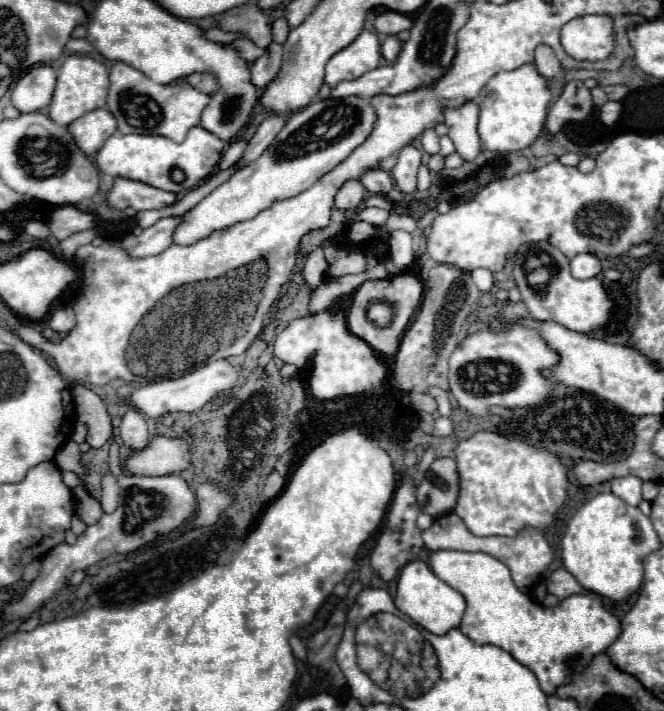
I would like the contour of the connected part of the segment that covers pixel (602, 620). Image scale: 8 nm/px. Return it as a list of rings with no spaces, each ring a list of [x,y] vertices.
[[[436,551],[428,559],[432,571],[436,577],[446,581],[450,587],[458,589],[462,597],[466,599],[466,611],[464,619],[460,623],[460,631],[470,637],[478,645],[498,645],[500,649],[506,649],[512,653],[514,659],[518,659],[522,665],[526,665],[540,681],[540,687],[546,695],[552,695],[560,685],[570,681],[572,669],[586,669],[590,663],[590,657],[596,657],[598,653],[604,653],[622,631],[620,621],[604,609],[602,597],[598,593],[574,593],[562,599],[556,607],[544,607],[532,600],[526,593],[516,589],[510,577],[510,569],[500,563],[496,557],[490,557],[488,553],[464,553],[464,551]]]

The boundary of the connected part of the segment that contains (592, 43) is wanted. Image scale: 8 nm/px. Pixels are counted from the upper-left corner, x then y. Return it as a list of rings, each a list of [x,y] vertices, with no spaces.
[[[604,15],[572,19],[562,29],[562,45],[566,53],[578,61],[606,59],[614,47],[612,19]]]

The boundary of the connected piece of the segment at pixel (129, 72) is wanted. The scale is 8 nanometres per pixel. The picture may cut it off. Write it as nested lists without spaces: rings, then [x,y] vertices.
[[[114,63],[110,67],[110,93],[106,109],[116,117],[120,133],[148,133],[162,135],[172,141],[184,141],[186,133],[192,127],[200,125],[202,111],[208,103],[210,95],[200,93],[192,85],[158,85],[150,77],[126,63]]]

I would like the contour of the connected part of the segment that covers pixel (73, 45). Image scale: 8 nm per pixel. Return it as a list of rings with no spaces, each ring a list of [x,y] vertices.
[[[70,39],[66,43],[66,49],[70,53],[90,53],[92,51],[92,45],[86,39]]]

